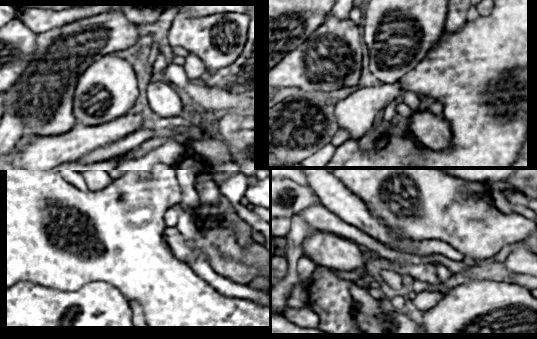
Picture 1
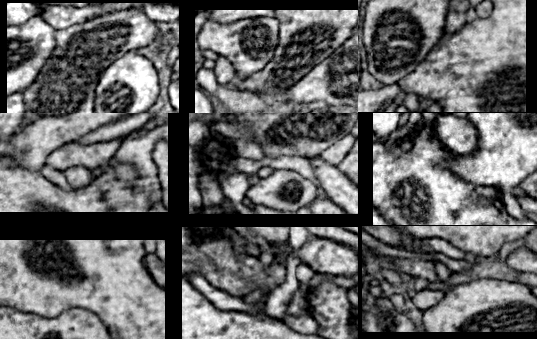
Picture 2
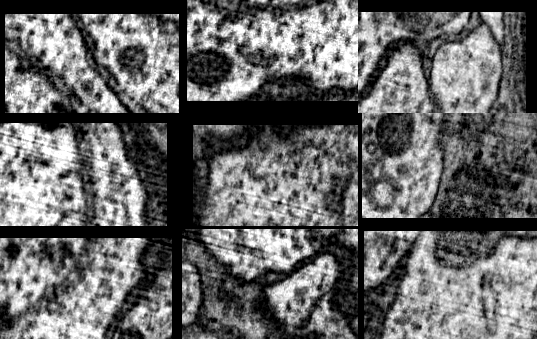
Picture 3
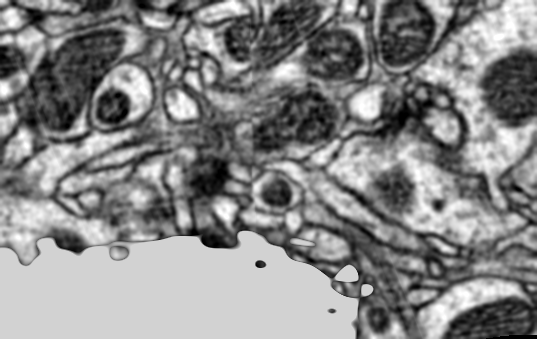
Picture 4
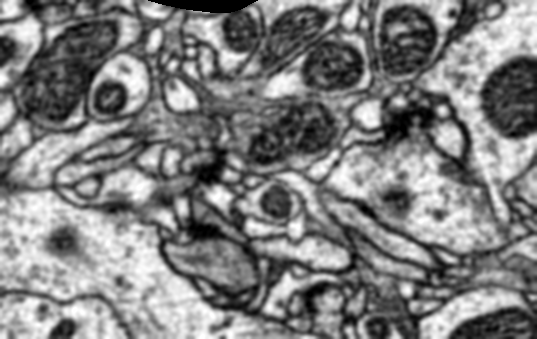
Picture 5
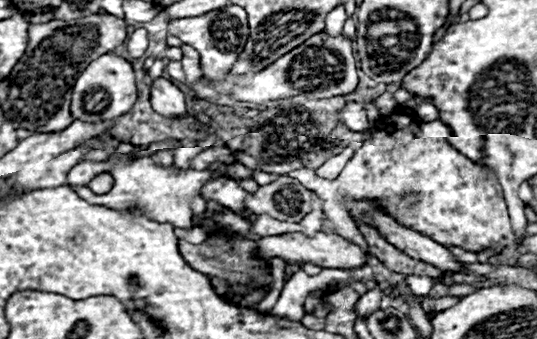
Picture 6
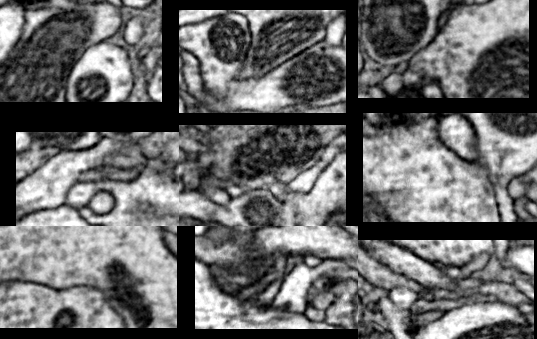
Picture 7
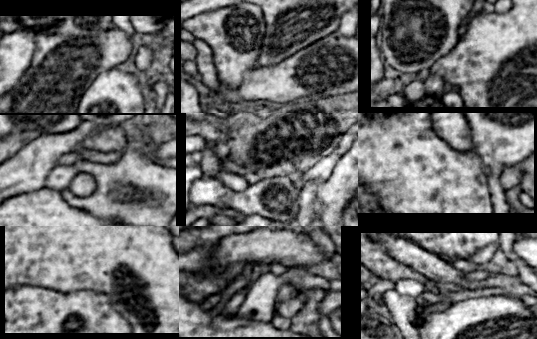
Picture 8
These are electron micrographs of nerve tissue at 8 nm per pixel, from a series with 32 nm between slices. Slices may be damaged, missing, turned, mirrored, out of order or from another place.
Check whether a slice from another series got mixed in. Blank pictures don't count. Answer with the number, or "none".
3

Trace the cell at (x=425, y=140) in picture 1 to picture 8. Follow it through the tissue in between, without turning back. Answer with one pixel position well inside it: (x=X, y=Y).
(x=449, y=123)

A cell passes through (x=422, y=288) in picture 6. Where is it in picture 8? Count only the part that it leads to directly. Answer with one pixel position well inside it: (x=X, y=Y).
(x=413, y=288)

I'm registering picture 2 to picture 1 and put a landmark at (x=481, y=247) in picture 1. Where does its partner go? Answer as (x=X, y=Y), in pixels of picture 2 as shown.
(x=482, y=245)

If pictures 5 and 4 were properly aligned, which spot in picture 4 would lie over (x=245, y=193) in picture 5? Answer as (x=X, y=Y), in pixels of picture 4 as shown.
(x=247, y=203)

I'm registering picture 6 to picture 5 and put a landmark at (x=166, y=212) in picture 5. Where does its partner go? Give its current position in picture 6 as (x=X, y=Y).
(x=180, y=210)

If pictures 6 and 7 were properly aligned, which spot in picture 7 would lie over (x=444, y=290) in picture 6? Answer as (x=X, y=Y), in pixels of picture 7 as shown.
(x=427, y=306)

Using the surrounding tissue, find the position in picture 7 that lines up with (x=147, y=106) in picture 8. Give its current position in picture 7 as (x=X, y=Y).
(x=136, y=80)

